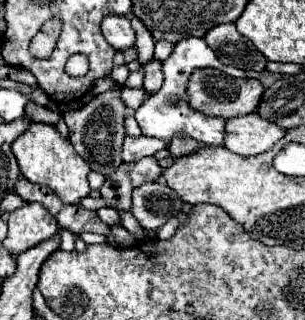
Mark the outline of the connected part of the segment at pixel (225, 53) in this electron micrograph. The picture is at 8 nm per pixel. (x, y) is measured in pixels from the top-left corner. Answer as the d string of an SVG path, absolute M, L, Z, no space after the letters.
M218 24L206 36L206 44L216 52L218 60L228 66L236 66L242 70L256 70L262 72L266 68L266 58L262 52L246 40L234 24Z

